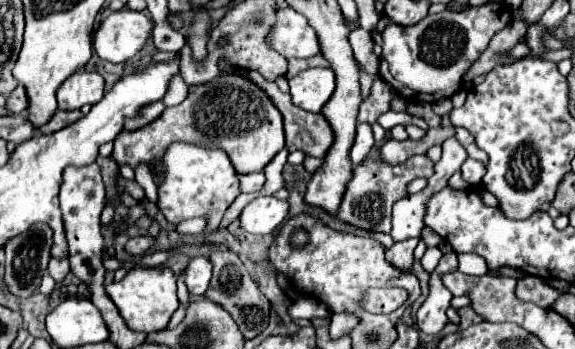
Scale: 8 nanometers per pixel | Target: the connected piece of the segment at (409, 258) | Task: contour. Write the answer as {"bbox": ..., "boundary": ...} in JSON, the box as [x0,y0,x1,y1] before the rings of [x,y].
{"bbox":[386,238,418,272],"boundary":[[[418,238],[396,242],[392,248],[386,250],[386,262],[402,272],[412,272],[412,262],[414,262],[412,254],[416,244],[418,244]]]}

